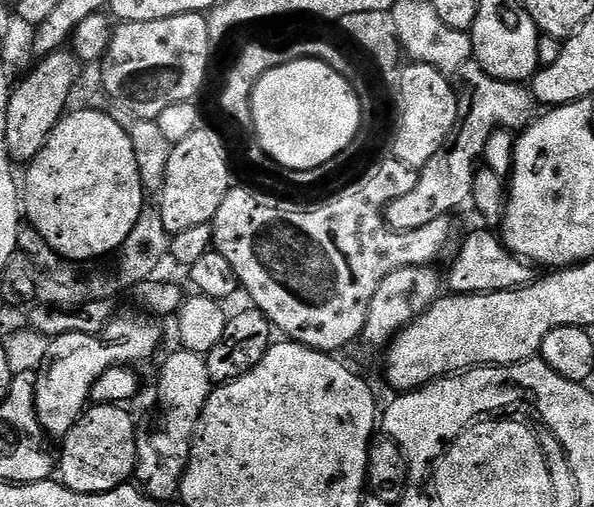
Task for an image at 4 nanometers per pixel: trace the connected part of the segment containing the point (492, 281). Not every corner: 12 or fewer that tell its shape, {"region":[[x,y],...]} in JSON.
{"region":[[470,232],[446,271],[453,295],[531,283],[533,264],[499,234]]}

